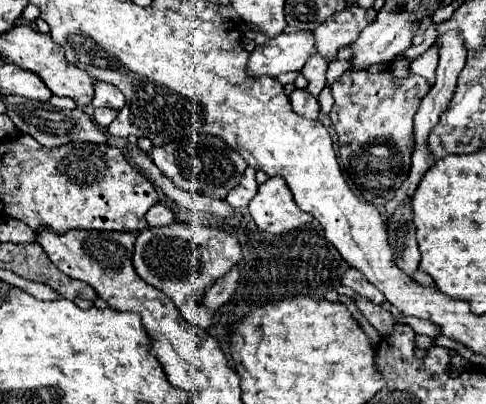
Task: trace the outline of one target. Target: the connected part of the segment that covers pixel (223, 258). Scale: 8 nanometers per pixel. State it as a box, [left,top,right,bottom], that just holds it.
[133,224,241,330]

